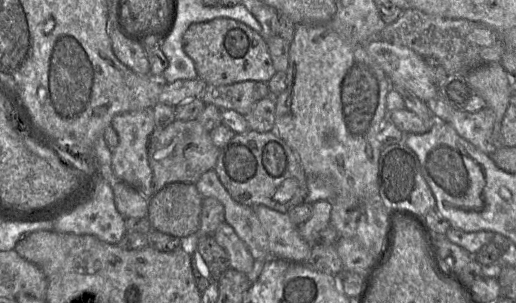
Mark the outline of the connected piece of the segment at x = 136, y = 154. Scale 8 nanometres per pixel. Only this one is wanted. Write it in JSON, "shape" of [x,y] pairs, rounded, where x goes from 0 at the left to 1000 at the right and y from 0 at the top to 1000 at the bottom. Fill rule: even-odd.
{"shape":[[[295,360],[234,373],[219,386],[215,416],[229,442],[229,479],[217,495],[217,564],[233,594],[271,634],[285,657],[298,644],[295,561],[287,525],[287,475],[300,426]]]}

